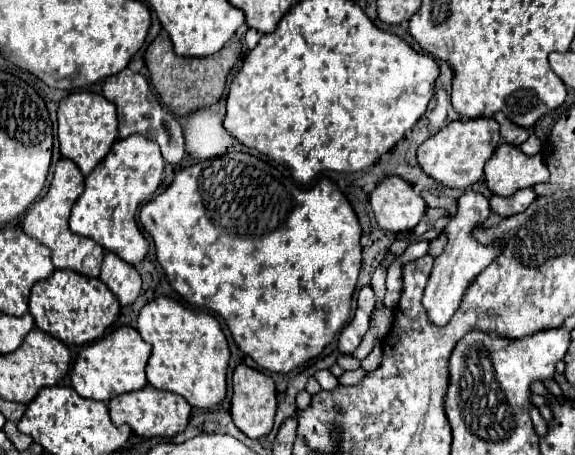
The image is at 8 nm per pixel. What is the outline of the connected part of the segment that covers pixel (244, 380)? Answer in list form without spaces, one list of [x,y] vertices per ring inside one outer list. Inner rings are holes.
[[[238,365],[234,369],[234,375],[232,375],[232,401],[230,401],[230,415],[232,415],[232,421],[234,425],[250,439],[258,439],[258,437],[264,437],[272,431],[272,425],[274,425],[274,415],[276,415],[276,387],[274,387],[274,381],[248,367],[248,365]]]

